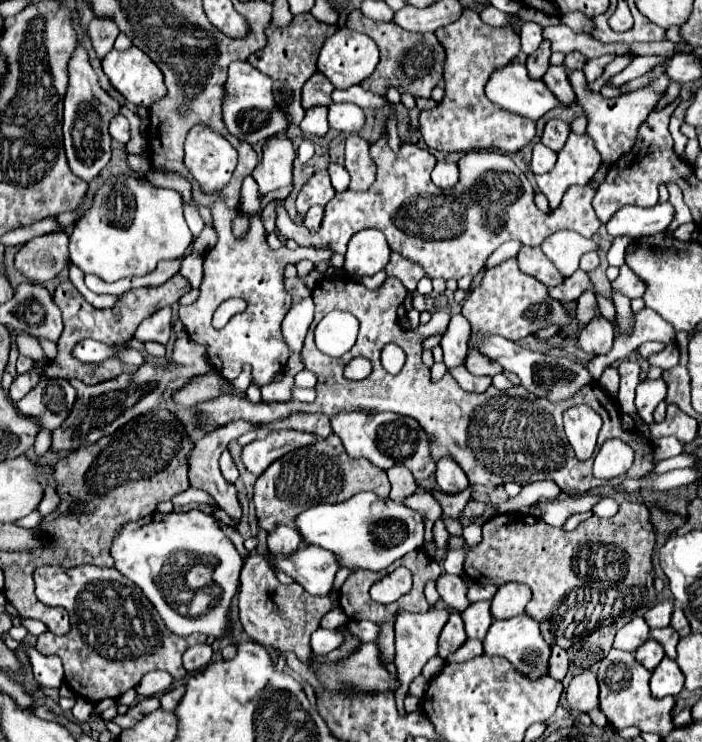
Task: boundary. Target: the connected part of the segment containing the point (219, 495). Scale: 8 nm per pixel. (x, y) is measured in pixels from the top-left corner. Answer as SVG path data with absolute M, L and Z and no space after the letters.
M236 421L236 423L228 423L226 427L222 429L216 429L212 433L206 433L202 439L198 439L192 447L192 451L188 453L188 479L190 479L190 487L194 489L202 489L206 493L210 493L218 507L224 509L230 517L234 519L240 519L242 515L242 509L240 509L240 503L238 503L238 497L236 497L236 489L234 485L228 485L220 473L220 467L218 467L218 459L222 455L222 451L226 449L226 445L232 441L232 439L238 439L242 433L246 431L252 431L250 423L244 423L244 421Z

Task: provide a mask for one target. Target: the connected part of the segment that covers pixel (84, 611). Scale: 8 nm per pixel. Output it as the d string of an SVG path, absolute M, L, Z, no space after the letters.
M42 565L34 571L34 583L36 583L36 597L46 605L58 605L64 607L70 615L70 633L58 637L54 633L44 633L38 637L36 649L44 655L58 655L64 665L64 681L74 691L74 695L84 697L92 703L102 699L116 699L128 689L136 687L144 673L154 669L168 671L176 681L186 677L186 669L182 665L182 653L194 645L194 643L206 643L204 635L190 635L190 637L178 637L176 633L168 631L164 627L164 621L160 619L154 605L142 595L138 585L122 577L114 567L112 569L98 569L92 565L76 567L76 569L64 569L60 565Z

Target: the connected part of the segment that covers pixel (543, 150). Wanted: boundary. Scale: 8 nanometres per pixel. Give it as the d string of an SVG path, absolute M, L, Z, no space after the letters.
M542 143L534 145L534 155L532 155L532 171L534 175L538 173L548 173L556 163L556 153L552 153L552 149L544 147Z

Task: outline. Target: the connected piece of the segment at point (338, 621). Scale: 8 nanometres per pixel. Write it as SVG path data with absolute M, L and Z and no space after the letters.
M337 608L333 609L323 617L320 623L320 627L336 630L338 627L347 625L349 621L350 619L344 613L344 611L341 608Z

